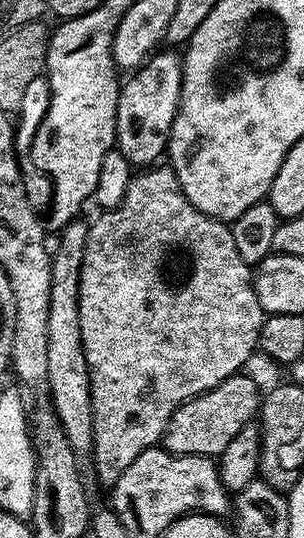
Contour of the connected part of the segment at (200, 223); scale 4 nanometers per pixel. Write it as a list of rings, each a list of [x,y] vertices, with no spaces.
[[[155,164],[135,173],[121,204],[111,210],[102,210],[99,215],[95,222],[89,223],[84,264],[80,268],[80,340],[84,344],[84,356],[88,360],[94,413],[92,474],[95,474],[106,488],[112,488],[116,480],[120,480],[124,468],[128,468],[128,464],[132,464],[132,460],[136,460],[140,452],[153,450],[161,443],[162,434],[168,428],[168,420],[178,406],[187,402],[189,398],[195,398],[197,394],[216,388],[223,380],[231,378],[245,367],[242,365],[259,349],[258,337],[261,336],[264,313],[260,300],[257,299],[252,268],[244,260],[240,260],[240,252],[236,252],[229,225],[219,218],[200,212],[190,203],[188,196],[184,196],[173,166]]]

